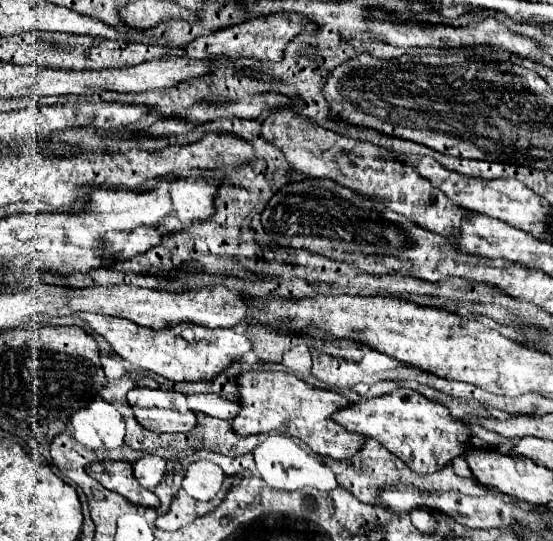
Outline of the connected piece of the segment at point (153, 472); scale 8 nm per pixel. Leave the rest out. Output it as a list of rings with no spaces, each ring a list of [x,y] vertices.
[[[144,455],[140,461],[134,463],[134,477],[146,489],[154,489],[166,473],[166,461],[158,455]]]

